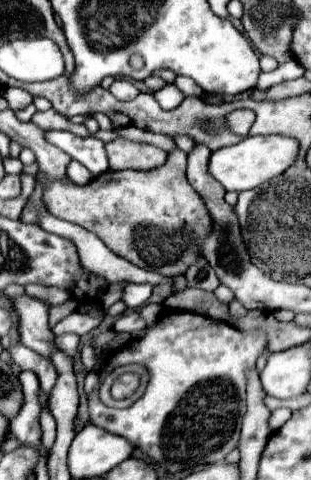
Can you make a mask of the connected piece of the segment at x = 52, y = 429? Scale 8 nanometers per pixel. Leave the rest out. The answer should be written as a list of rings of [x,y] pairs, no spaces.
[[[42,390],[39,391],[39,399],[42,403],[42,411],[40,416],[40,426],[42,430],[42,442],[45,446],[45,450],[47,452],[47,458],[49,457],[49,454],[51,452],[52,445],[56,439],[56,422],[51,415],[50,412],[48,412],[47,409],[47,397],[42,392]]]

